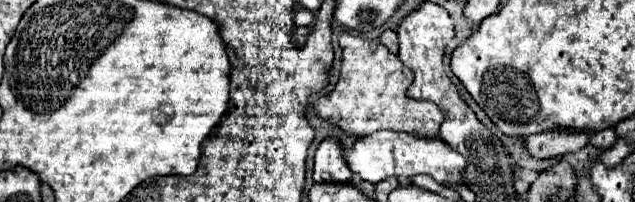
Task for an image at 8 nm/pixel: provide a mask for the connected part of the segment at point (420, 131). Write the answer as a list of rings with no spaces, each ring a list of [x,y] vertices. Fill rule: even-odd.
[[[342,32],[338,36],[342,48],[342,68],[336,88],[314,102],[314,114],[322,120],[330,120],[350,136],[366,136],[376,130],[408,132],[418,138],[436,138],[442,124],[442,114],[436,104],[428,100],[414,102],[406,96],[412,82],[412,72],[400,62],[398,56],[390,54],[380,42],[368,42],[360,36]]]

